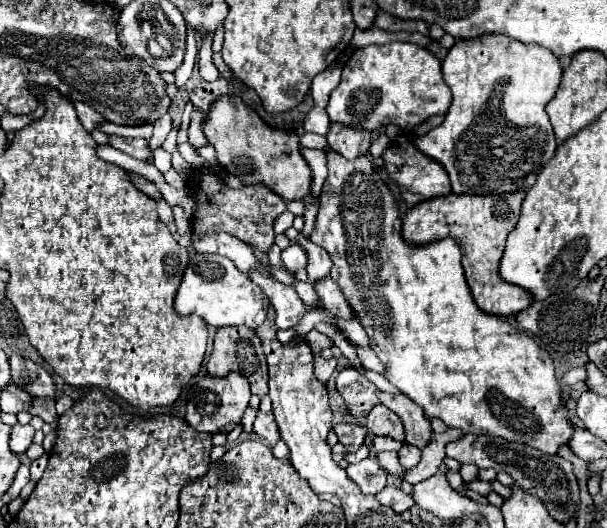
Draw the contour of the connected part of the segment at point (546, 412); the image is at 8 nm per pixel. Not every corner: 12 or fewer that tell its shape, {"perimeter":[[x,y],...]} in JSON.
{"perimeter":[[326,152],[310,240],[386,380],[464,434],[558,454],[548,352],[478,310],[452,238],[404,242]]}

